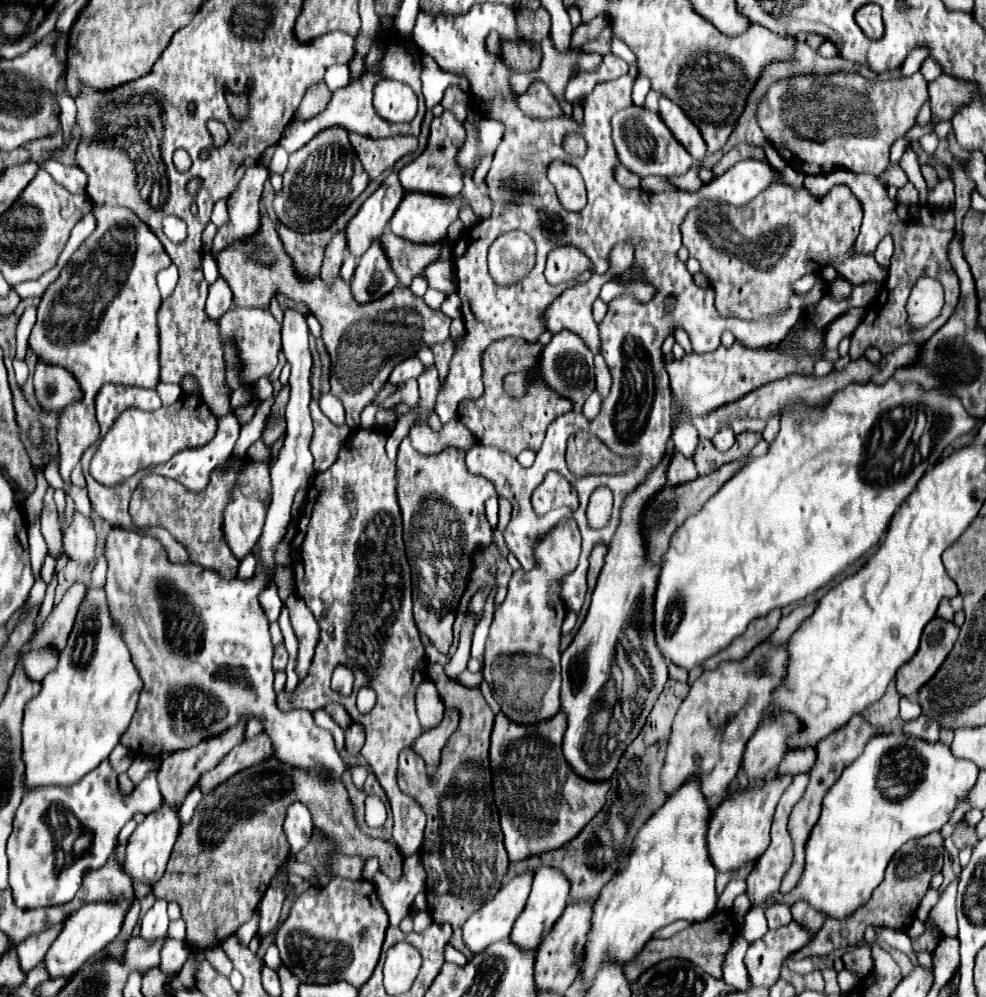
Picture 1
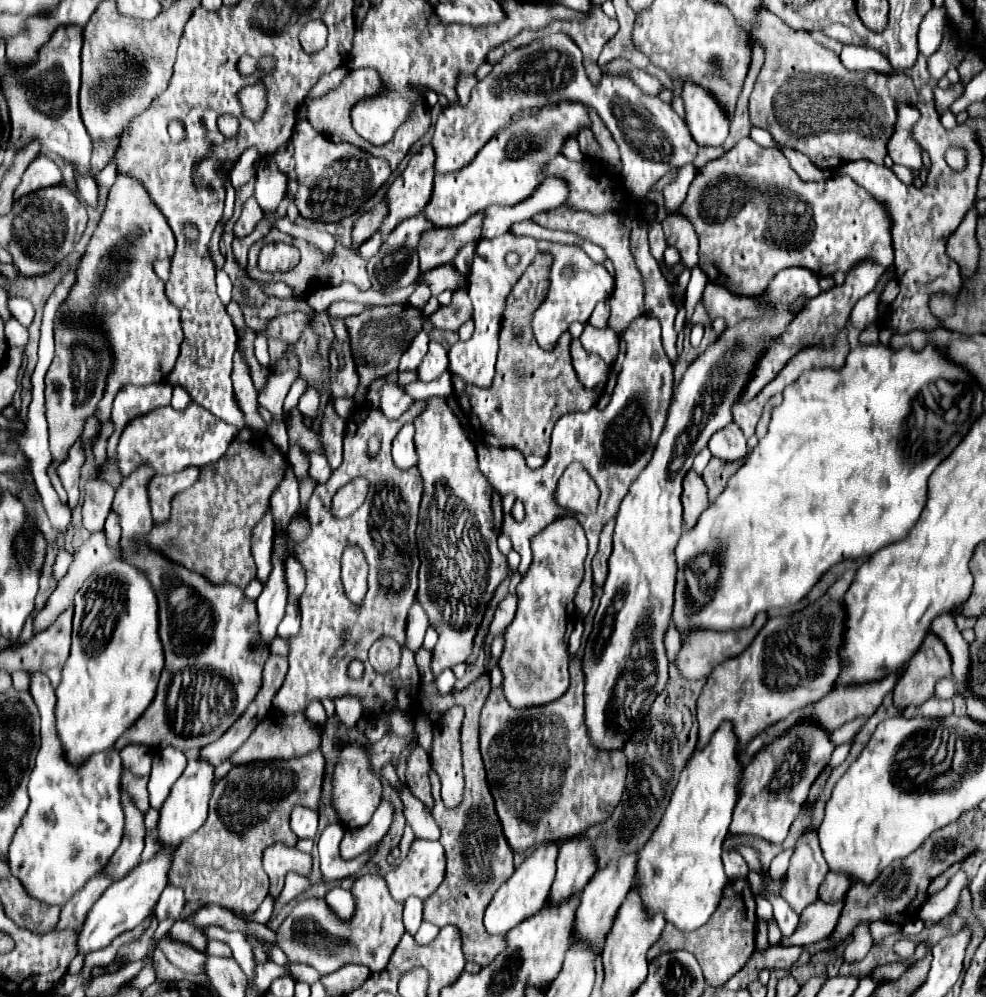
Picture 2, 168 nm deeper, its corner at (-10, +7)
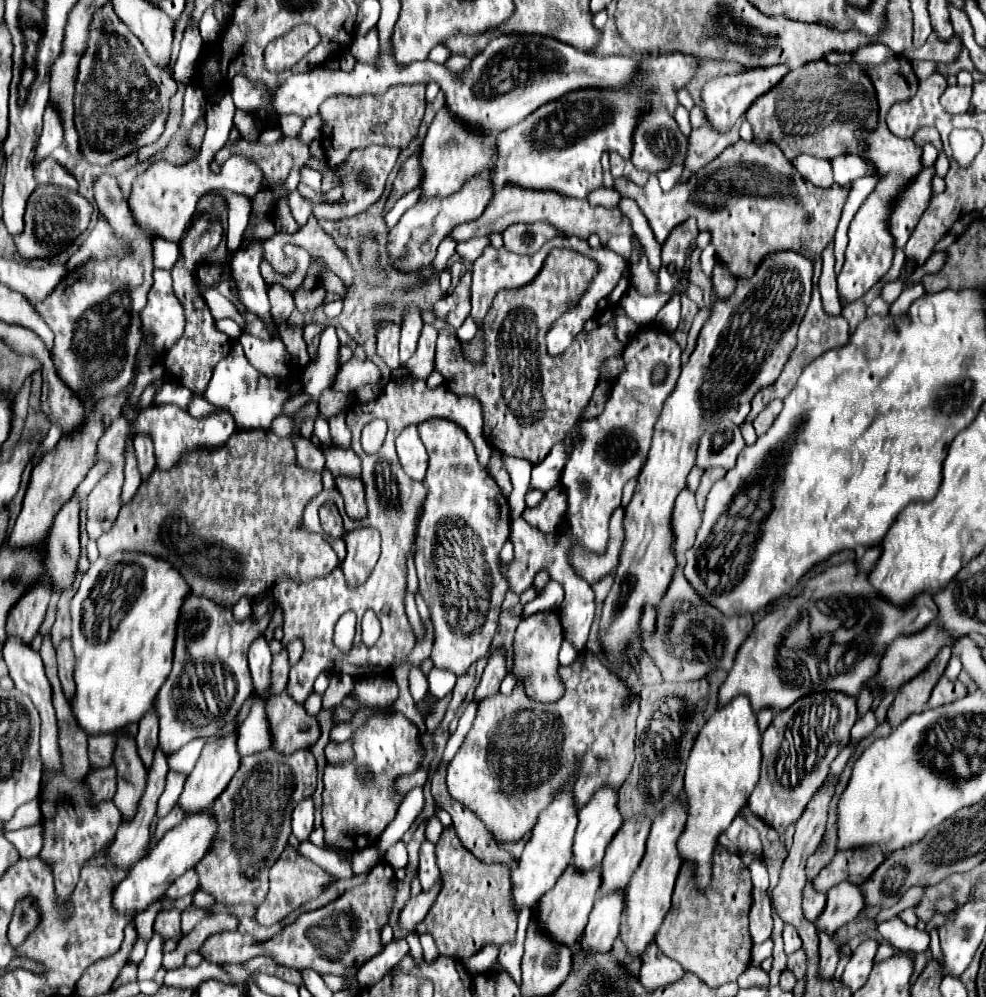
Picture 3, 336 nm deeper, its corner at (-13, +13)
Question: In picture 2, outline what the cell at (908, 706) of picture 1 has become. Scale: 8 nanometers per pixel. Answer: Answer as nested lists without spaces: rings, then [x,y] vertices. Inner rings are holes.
[[[944,677],[936,683],[936,695],[942,699],[950,699],[956,693],[956,685],[952,681],[952,677]]]

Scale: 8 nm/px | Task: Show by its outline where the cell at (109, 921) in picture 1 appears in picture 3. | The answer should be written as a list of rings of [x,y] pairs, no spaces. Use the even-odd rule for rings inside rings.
[[[209,811],[187,815],[183,823],[169,829],[163,835],[163,839],[155,847],[151,847],[141,861],[137,861],[131,867],[127,877],[119,883],[119,887],[113,893],[113,911],[117,915],[135,917],[137,913],[145,911],[145,907],[161,899],[169,889],[169,885],[175,881],[175,877],[181,877],[207,853],[211,839],[215,837],[215,831],[217,831],[217,825],[215,825],[215,819],[209,815]]]

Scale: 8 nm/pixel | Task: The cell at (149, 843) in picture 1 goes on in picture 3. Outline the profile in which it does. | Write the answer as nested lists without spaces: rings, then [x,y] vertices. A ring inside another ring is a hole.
[[[227,733],[221,737],[215,735],[215,737],[207,739],[207,743],[199,755],[197,765],[193,767],[193,771],[185,779],[183,791],[181,791],[179,801],[177,801],[177,805],[185,811],[185,815],[193,815],[197,811],[209,809],[213,805],[213,801],[217,799],[217,795],[221,795],[221,791],[229,785],[231,777],[239,769],[239,753],[235,747],[235,739],[237,739],[235,733]]]

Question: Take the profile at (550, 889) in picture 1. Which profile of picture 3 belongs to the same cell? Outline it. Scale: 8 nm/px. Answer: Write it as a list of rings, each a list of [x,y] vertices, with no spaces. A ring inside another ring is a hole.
[[[603,787],[579,811],[579,825],[577,825],[575,841],[573,841],[573,861],[571,861],[571,865],[577,871],[589,871],[589,869],[597,867],[601,863],[603,855],[605,855],[605,847],[615,837],[615,833],[619,831],[621,823],[623,821],[621,821],[619,809],[617,809],[617,791],[613,791],[611,787]]]

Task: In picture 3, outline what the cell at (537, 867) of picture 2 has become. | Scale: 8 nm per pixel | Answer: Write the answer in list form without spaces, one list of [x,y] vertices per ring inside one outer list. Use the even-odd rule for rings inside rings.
[[[567,781],[563,789],[557,793],[555,801],[539,815],[537,825],[531,831],[531,839],[527,841],[523,855],[517,863],[517,869],[511,873],[511,899],[515,905],[515,911],[521,911],[523,907],[533,907],[545,891],[553,889],[561,873],[571,863],[571,845],[573,845],[573,833],[577,827],[577,809],[573,807],[573,791],[571,783]]]

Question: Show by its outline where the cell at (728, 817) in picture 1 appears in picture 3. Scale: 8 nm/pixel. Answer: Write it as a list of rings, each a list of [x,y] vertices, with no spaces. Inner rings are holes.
[[[837,691],[811,693],[775,717],[775,721],[763,733],[761,777],[749,797],[749,811],[753,811],[779,833],[793,825],[825,781],[831,761],[839,755],[841,749],[847,747],[849,731],[855,721],[855,697],[847,697]]]

